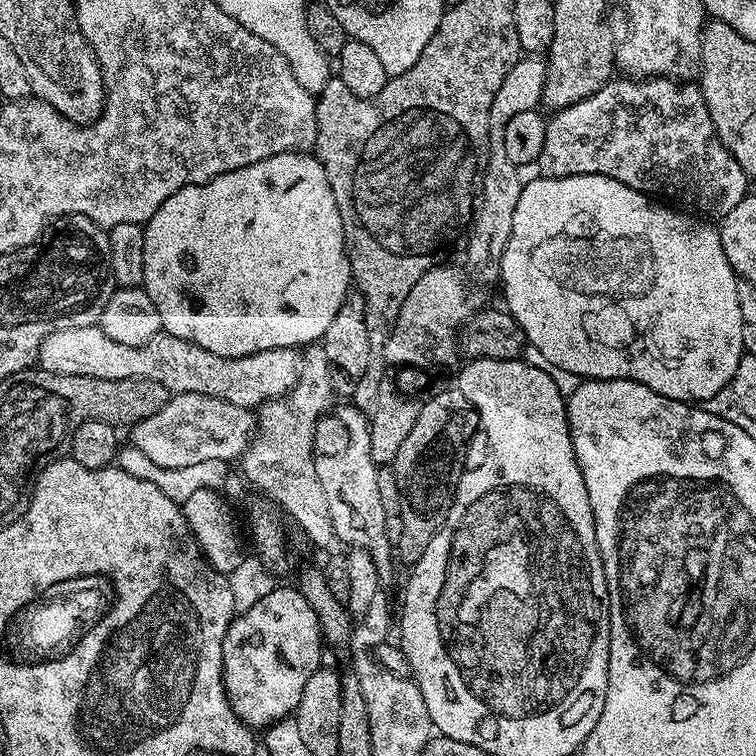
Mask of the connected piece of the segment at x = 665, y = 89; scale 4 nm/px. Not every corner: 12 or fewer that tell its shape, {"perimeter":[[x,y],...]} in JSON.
{"perimeter":[[609,80],[547,124],[541,177],[704,218],[749,195],[695,83]]}

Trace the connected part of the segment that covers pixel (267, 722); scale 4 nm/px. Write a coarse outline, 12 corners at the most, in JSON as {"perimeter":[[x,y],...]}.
{"perimeter":[[273,587],[222,642],[226,698],[253,730],[295,713],[320,667],[299,587]]}

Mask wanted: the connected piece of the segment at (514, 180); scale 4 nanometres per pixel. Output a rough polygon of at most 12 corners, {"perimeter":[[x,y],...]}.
{"perimeter":[[521,55],[490,102],[488,161],[466,237],[480,284],[500,259],[525,186],[506,122],[536,108],[547,59]]}

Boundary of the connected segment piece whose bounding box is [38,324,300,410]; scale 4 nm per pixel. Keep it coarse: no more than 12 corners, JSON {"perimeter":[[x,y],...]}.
{"perimeter":[[94,324],[58,330],[43,371],[149,380],[245,410],[285,396],[295,348],[210,354],[163,330],[122,346]]}

